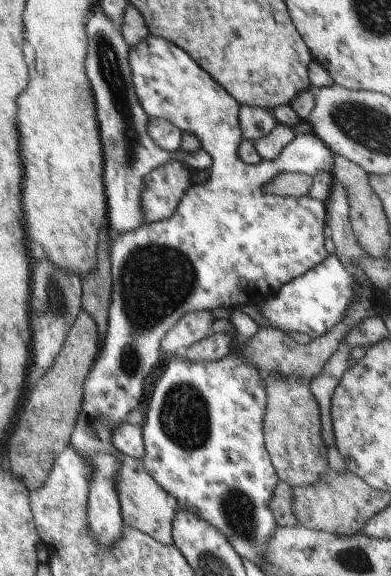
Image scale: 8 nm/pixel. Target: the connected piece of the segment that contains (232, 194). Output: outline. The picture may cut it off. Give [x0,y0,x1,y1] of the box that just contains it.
[71,34,334,549]

